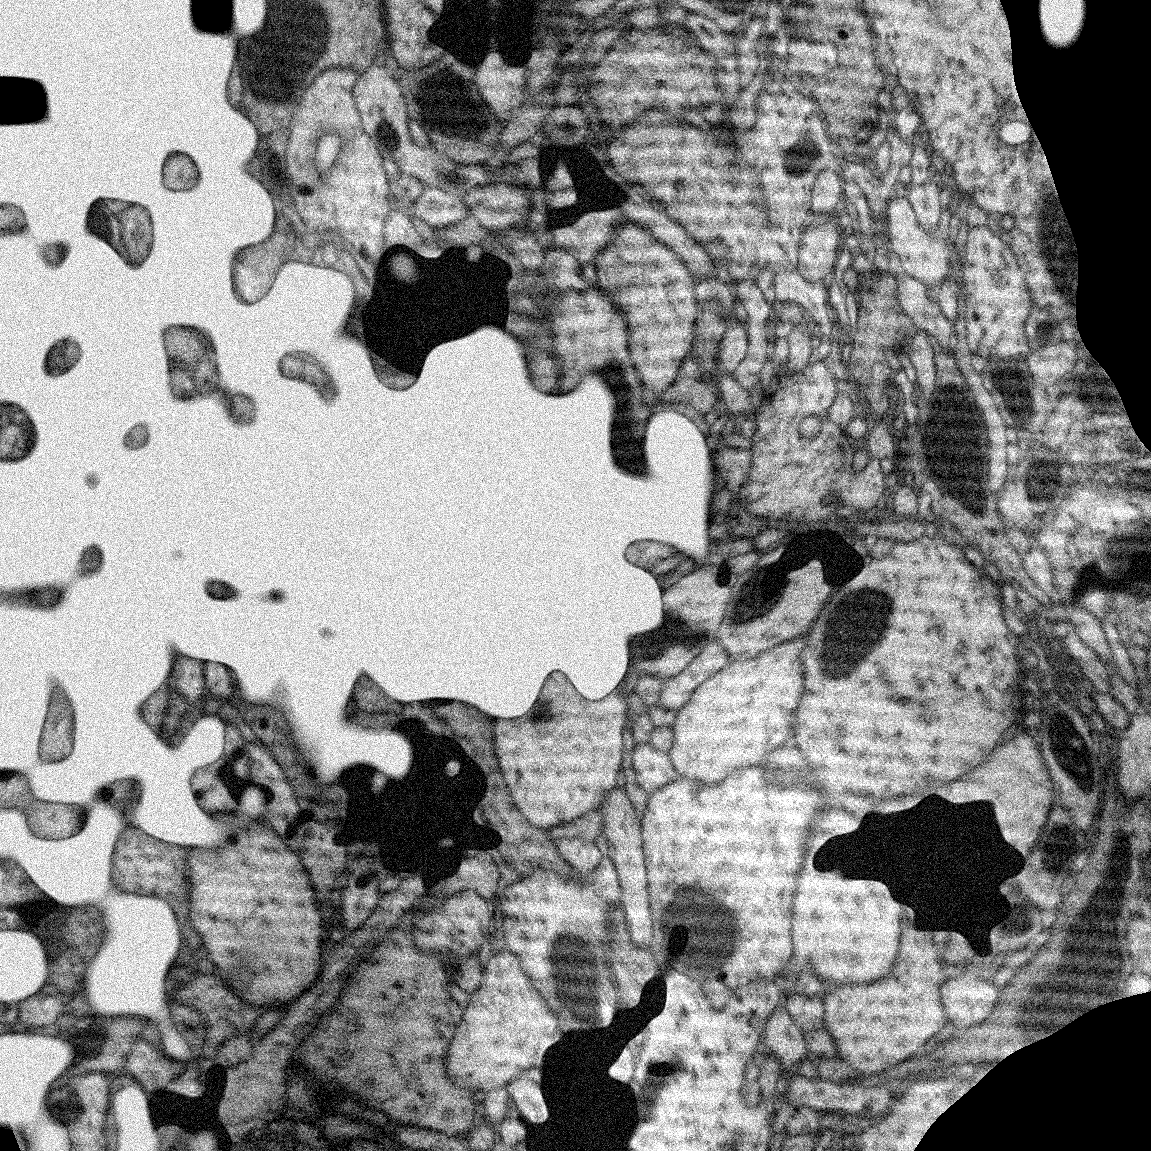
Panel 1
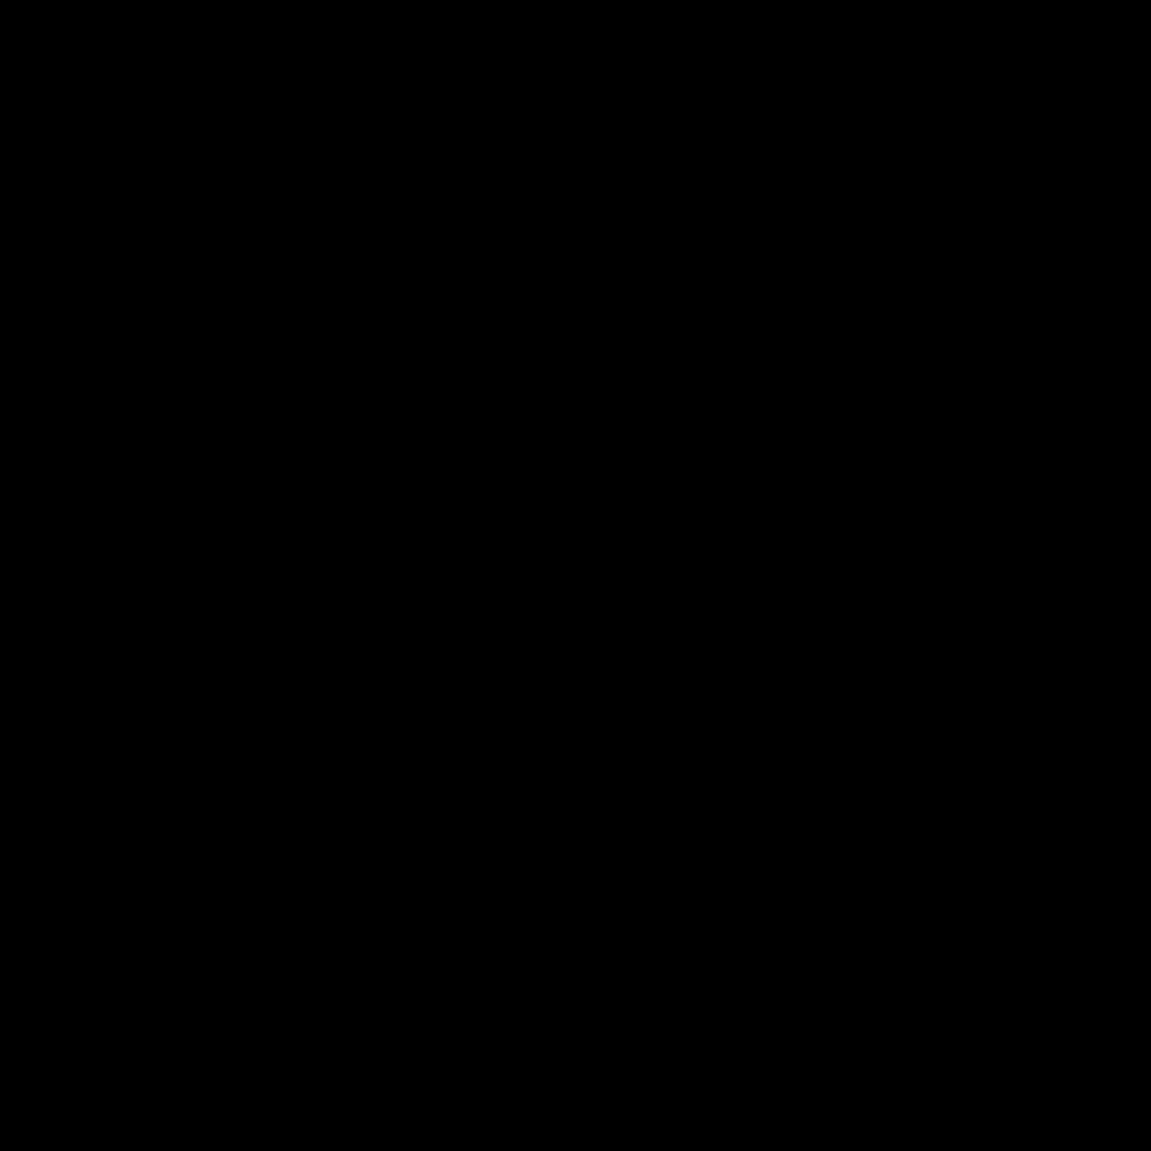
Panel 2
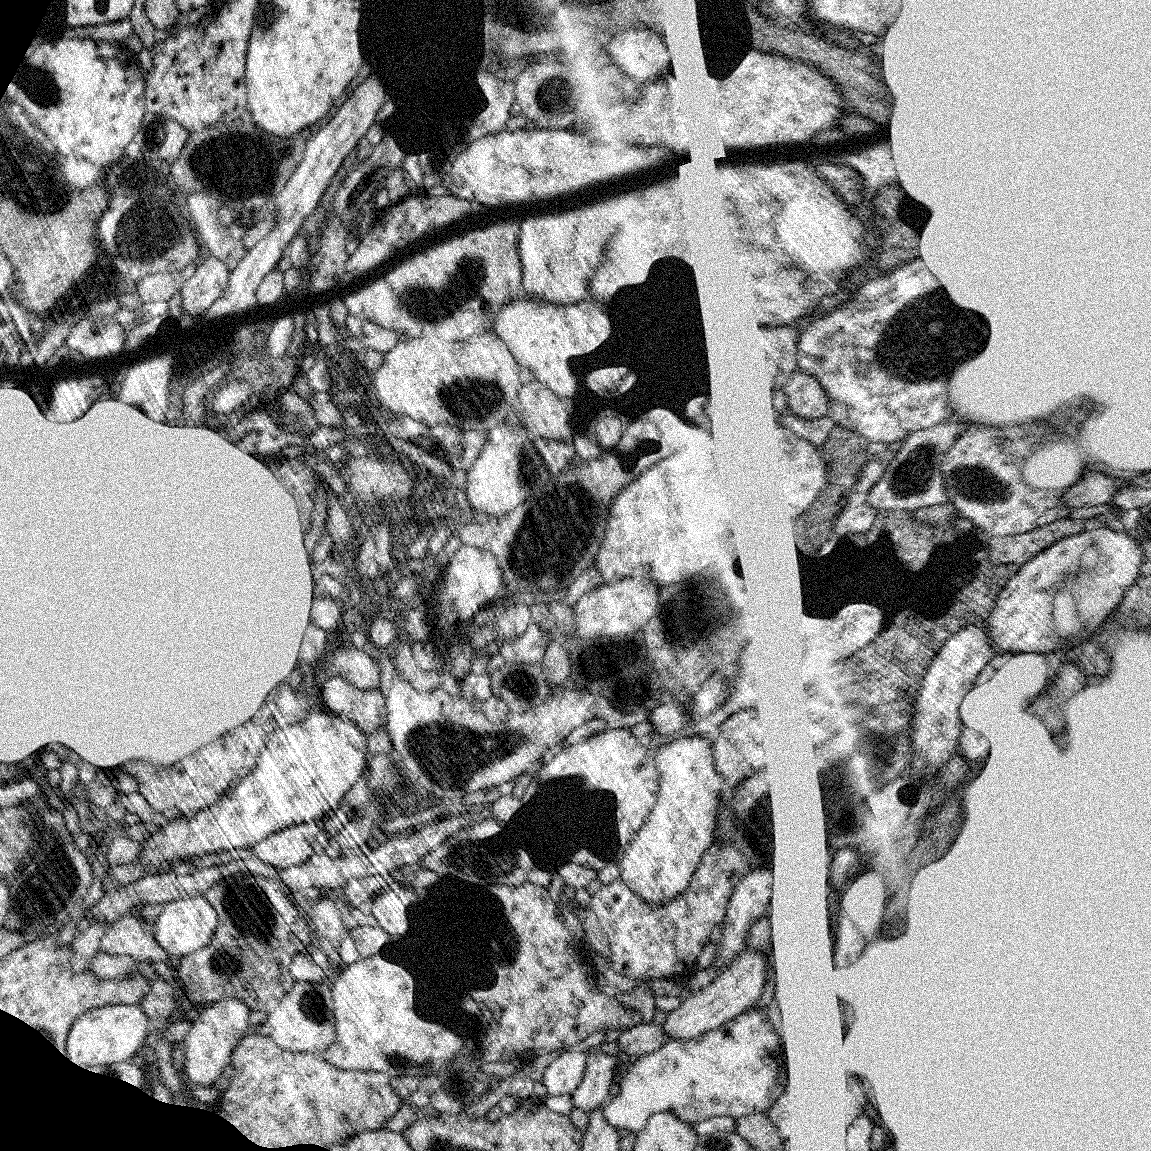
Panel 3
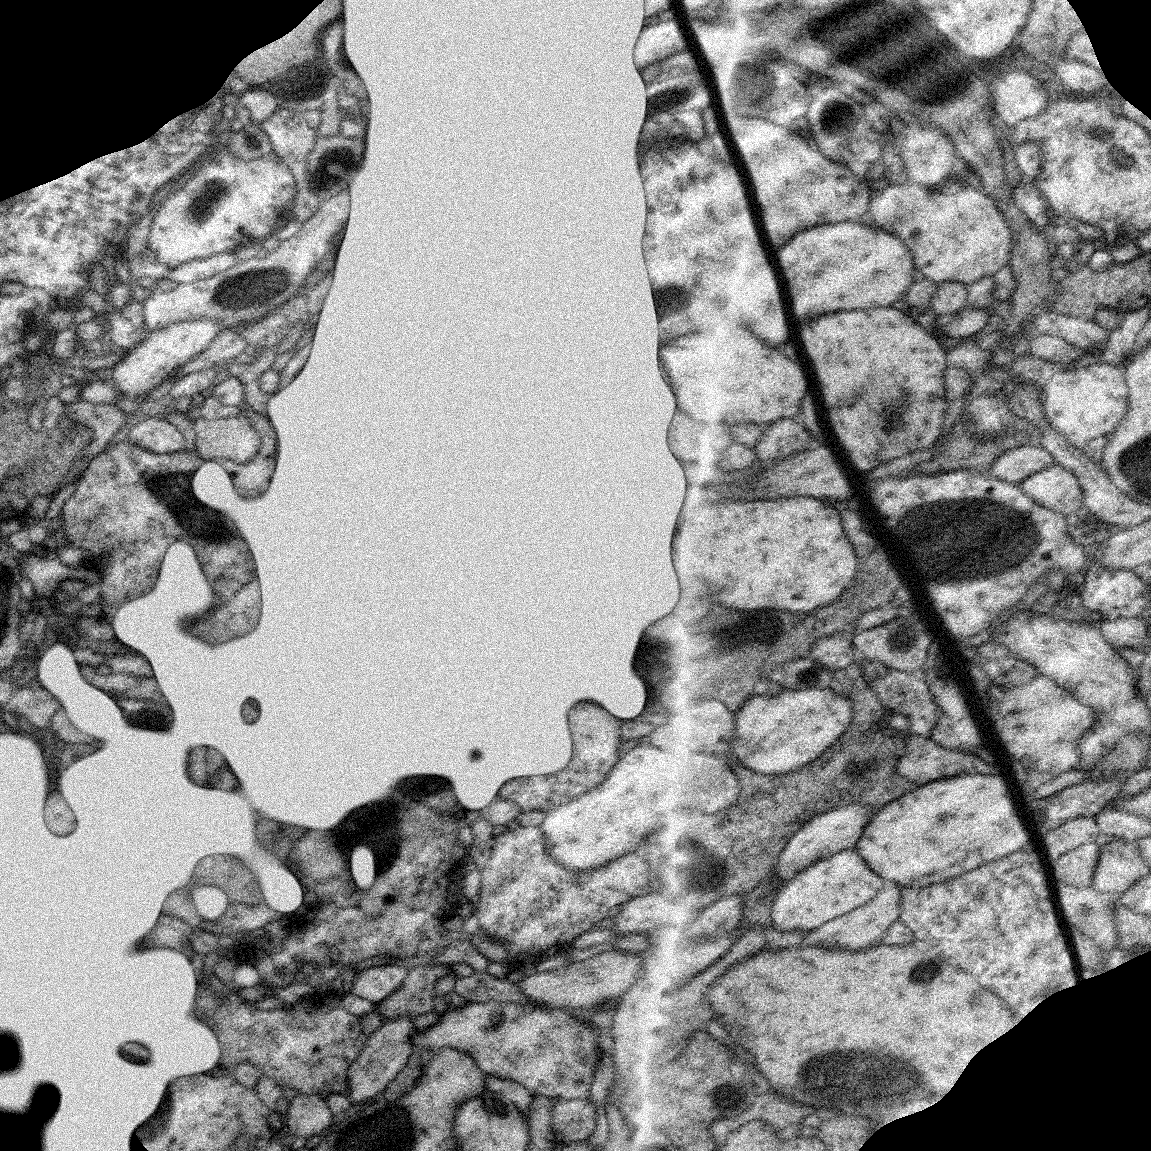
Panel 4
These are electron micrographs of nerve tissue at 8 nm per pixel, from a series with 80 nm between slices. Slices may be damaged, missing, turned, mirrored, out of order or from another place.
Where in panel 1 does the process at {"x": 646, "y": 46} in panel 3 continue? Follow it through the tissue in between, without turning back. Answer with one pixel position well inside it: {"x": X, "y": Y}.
{"x": 969, "y": 998}

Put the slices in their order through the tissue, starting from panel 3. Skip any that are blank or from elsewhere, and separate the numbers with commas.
3, 4, 1

